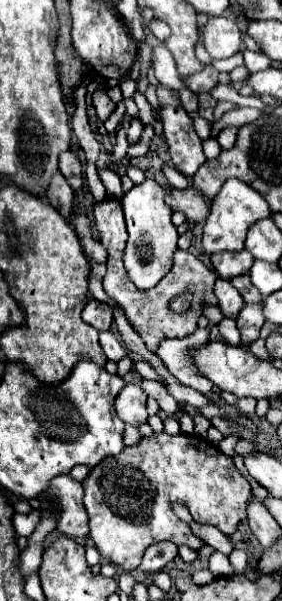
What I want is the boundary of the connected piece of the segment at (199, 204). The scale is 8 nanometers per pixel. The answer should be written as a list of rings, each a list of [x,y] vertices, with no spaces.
[[[195,187],[187,189],[171,189],[165,197],[167,205],[173,211],[181,211],[187,215],[187,221],[191,223],[203,223],[209,217],[209,205]]]

